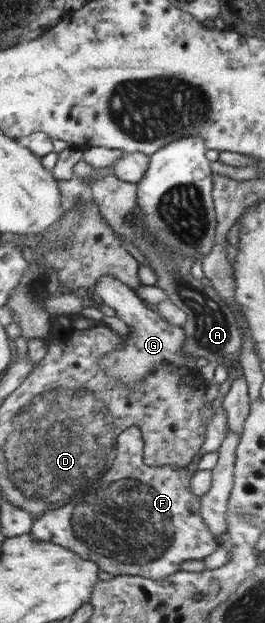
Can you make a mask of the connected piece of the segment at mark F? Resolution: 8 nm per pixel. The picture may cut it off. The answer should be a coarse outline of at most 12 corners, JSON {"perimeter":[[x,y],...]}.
{"perimeter":[[137,426],[31,533],[114,576],[166,579],[219,546],[195,473]]}

